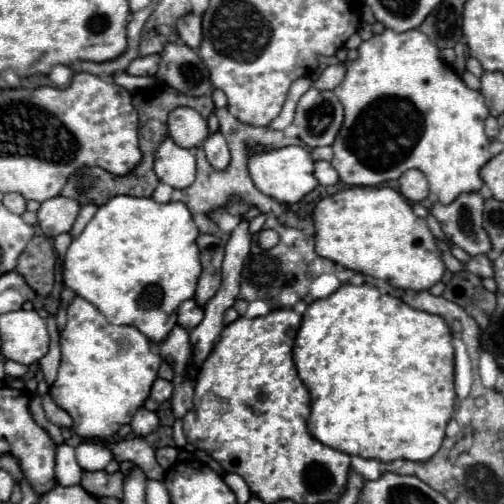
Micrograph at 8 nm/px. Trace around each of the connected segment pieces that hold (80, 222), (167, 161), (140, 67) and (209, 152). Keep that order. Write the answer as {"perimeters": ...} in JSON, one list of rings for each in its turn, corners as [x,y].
{"perimeters":[[[[86,204],[86,206],[80,208],[80,214],[78,214],[78,218],[76,218],[76,222],[74,222],[72,230],[70,230],[70,236],[72,238],[76,238],[82,232],[82,228],[92,220],[94,212],[96,212],[96,206],[92,206],[92,204]]],[[[166,138],[156,152],[154,170],[160,182],[172,188],[188,188],[196,176],[196,158],[192,150],[180,148],[172,138]]],[[[152,54],[152,56],[136,58],[126,72],[132,76],[154,76],[156,70],[158,70],[158,54]]],[[[214,132],[206,138],[204,142],[204,152],[206,152],[206,158],[208,162],[216,168],[216,170],[224,170],[230,162],[230,150],[226,146],[226,140],[222,136],[222,132]]]]}

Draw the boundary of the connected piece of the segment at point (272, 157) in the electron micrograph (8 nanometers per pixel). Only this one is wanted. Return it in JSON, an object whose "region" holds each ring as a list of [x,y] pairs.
{"region":[[[286,146],[286,148],[274,150],[274,152],[264,152],[264,148],[256,148],[256,152],[250,154],[248,170],[250,170],[250,176],[256,184],[256,188],[262,194],[266,194],[286,206],[300,202],[308,192],[312,192],[318,186],[318,180],[314,176],[314,160],[312,160],[310,152],[304,150],[302,146]]]}

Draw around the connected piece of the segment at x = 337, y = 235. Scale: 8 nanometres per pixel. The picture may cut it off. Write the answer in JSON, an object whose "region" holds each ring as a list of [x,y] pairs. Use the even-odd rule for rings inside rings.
{"region":[[[346,188],[334,196],[320,200],[314,208],[314,226],[316,226],[316,252],[322,258],[328,258],[344,268],[350,268],[360,274],[368,274],[380,280],[390,282],[394,288],[402,290],[430,290],[438,284],[446,272],[442,262],[442,252],[436,244],[434,234],[430,232],[424,218],[418,218],[412,212],[410,202],[394,188]]]}

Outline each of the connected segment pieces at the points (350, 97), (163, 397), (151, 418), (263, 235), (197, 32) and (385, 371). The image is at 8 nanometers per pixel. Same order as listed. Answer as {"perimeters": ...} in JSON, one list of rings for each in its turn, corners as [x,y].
{"perimeters":[[[[386,28],[382,34],[364,40],[358,46],[358,58],[346,60],[346,76],[342,84],[334,88],[334,94],[342,100],[344,124],[332,144],[332,166],[344,184],[378,186],[398,180],[406,170],[416,168],[424,172],[430,184],[430,198],[442,204],[450,204],[462,192],[482,188],[480,168],[492,158],[488,150],[490,140],[484,134],[484,120],[490,114],[484,96],[468,88],[460,76],[440,60],[438,46],[418,28],[402,34]]],[[[158,378],[158,380],[154,382],[154,386],[152,386],[152,394],[150,394],[150,398],[152,398],[154,402],[162,404],[162,402],[166,402],[166,400],[172,398],[172,392],[174,392],[174,384],[168,382],[168,380]]],[[[140,408],[134,414],[130,426],[132,426],[132,430],[134,430],[136,436],[146,436],[146,434],[150,434],[150,432],[154,432],[158,428],[158,414],[150,412],[146,408]]],[[[262,230],[262,232],[258,234],[258,244],[260,244],[264,250],[274,248],[274,246],[278,244],[278,232],[274,232],[274,230]]],[[[196,14],[182,16],[176,24],[176,30],[178,30],[178,36],[184,44],[198,50],[200,40],[202,40],[202,18],[200,16],[196,16]]],[[[342,284],[328,298],[314,300],[308,306],[308,310],[304,312],[302,326],[300,326],[296,342],[294,342],[294,362],[296,362],[296,368],[298,368],[298,376],[302,378],[302,382],[306,384],[306,388],[312,396],[312,414],[307,420],[308,430],[322,444],[326,444],[334,450],[346,452],[350,456],[354,454],[354,456],[362,456],[362,458],[374,458],[374,460],[380,460],[380,462],[392,462],[392,460],[398,460],[398,458],[414,460],[414,462],[426,462],[440,450],[442,440],[444,440],[444,430],[446,430],[446,424],[448,424],[448,420],[454,412],[454,400],[456,400],[452,332],[450,332],[450,328],[448,328],[448,324],[444,322],[442,316],[414,310],[396,296],[380,294],[378,288],[374,288],[370,284],[362,284],[362,286]]]]}

